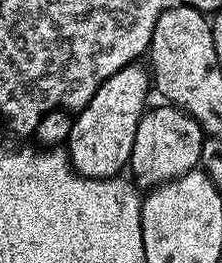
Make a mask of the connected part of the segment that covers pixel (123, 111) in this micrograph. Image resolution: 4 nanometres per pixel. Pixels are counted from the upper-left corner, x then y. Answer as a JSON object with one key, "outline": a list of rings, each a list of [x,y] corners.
{"outline":[[[132,63],[117,71],[117,75],[105,79],[105,83],[97,87],[93,99],[89,99],[84,109],[78,110],[76,117],[79,118],[72,125],[70,122],[65,137],[65,152],[72,169],[79,176],[104,181],[106,177],[120,176],[128,168],[133,139],[148,104],[149,73],[141,66],[142,64]]]}

